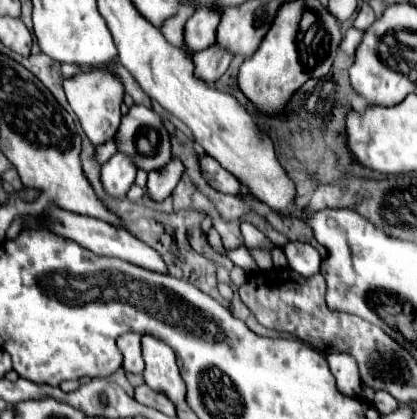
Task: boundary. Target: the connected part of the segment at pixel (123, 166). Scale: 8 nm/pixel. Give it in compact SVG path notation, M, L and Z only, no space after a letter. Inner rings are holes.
M118 151L110 161L102 165L104 189L114 197L124 197L136 179L136 171L138 167L132 165L132 159Z

